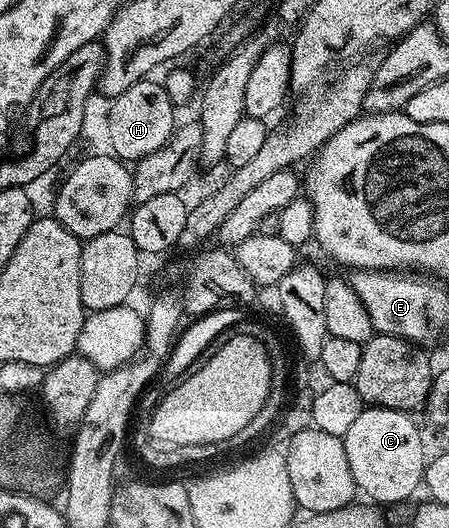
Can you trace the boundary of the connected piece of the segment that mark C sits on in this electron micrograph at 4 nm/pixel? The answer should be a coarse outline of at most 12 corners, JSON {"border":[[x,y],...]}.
{"border":[[366,407],[342,438],[355,490],[379,506],[423,488],[410,413]]}

